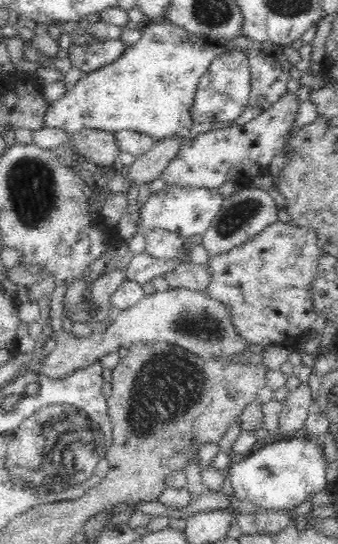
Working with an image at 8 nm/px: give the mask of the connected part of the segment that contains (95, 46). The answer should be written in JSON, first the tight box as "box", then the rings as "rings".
{"box":[67,39,125,73],"rings":[[[92,39],[88,45],[72,45],[67,53],[71,64],[84,73],[96,71],[115,59],[125,50],[125,45],[120,39],[98,41]]]}

